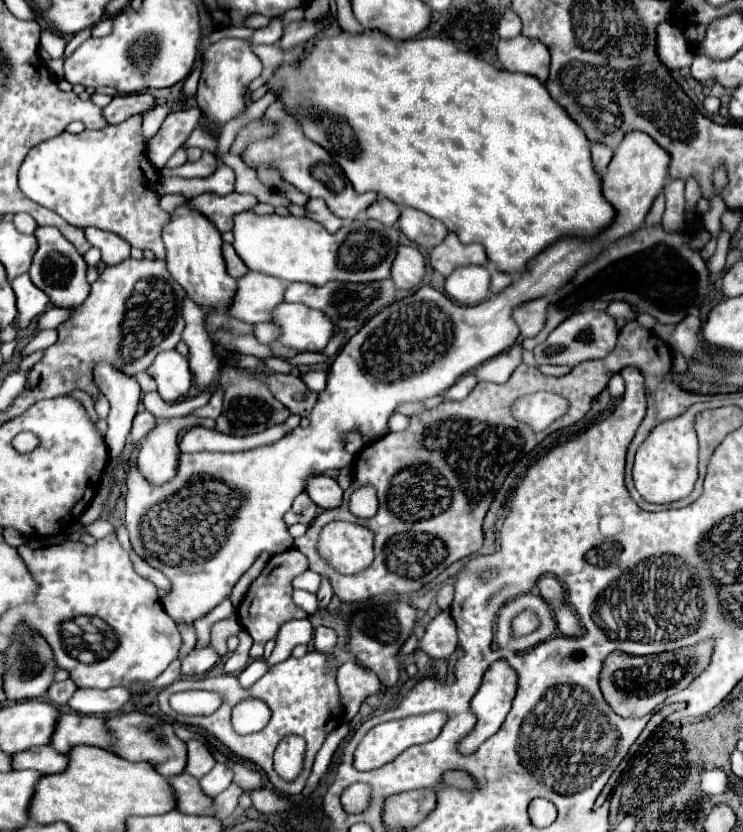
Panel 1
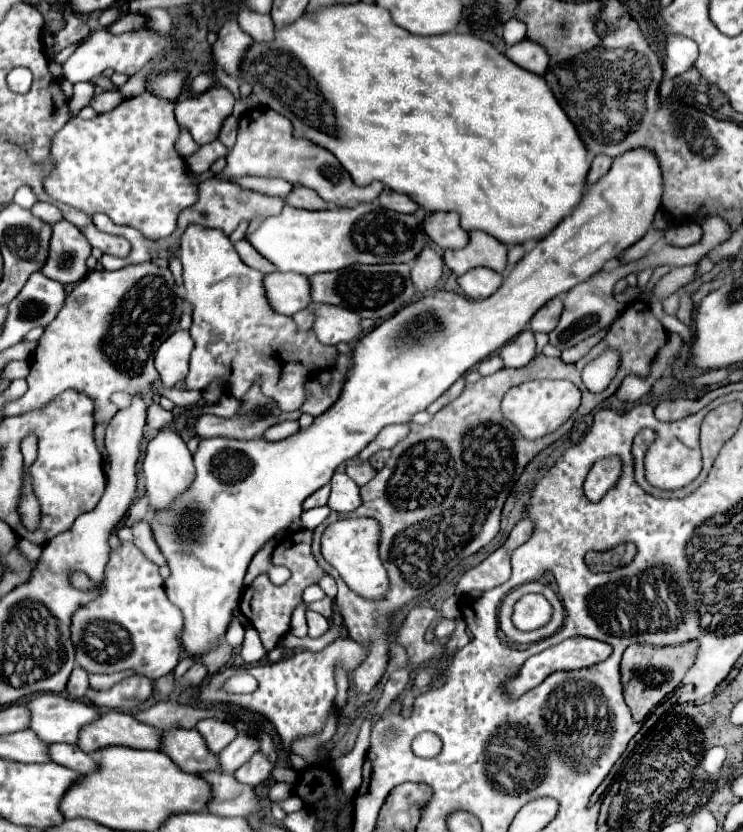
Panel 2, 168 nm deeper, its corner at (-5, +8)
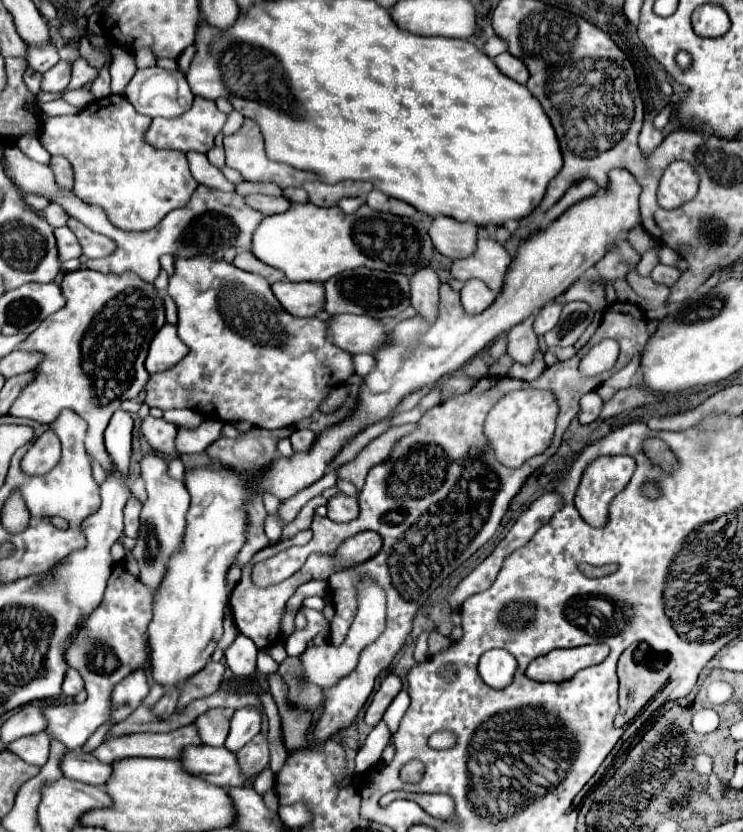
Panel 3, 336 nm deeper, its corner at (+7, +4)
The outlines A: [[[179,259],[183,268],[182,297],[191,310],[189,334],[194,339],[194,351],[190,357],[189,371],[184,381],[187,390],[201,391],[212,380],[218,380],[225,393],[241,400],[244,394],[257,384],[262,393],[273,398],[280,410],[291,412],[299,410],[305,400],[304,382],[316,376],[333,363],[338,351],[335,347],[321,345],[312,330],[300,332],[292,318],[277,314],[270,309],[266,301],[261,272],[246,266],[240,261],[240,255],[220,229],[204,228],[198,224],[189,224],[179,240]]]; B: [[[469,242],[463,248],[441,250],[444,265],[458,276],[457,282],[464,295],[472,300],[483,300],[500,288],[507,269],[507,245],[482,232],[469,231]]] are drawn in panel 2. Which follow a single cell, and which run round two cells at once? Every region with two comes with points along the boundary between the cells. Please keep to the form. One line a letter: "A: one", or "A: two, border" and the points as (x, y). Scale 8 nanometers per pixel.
A: one
B: two, border (504, 274), (490, 267), (476, 266), (471, 267), (458, 277)

